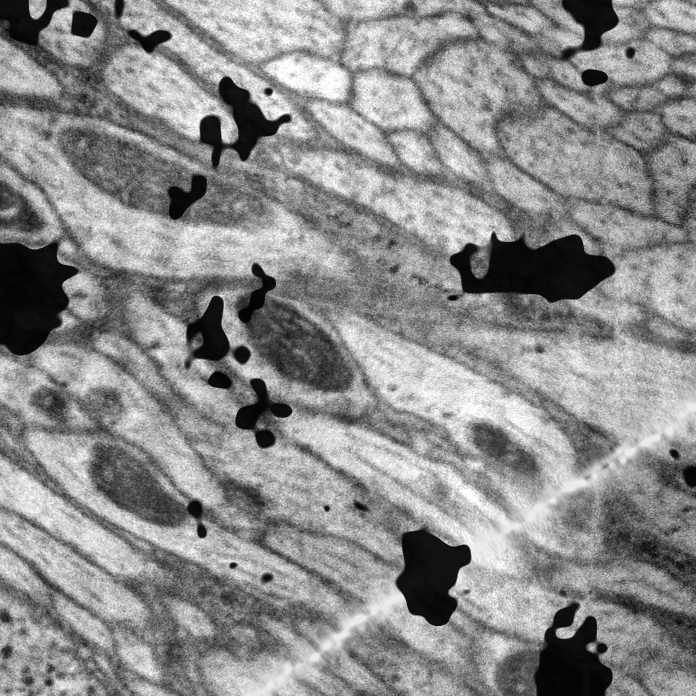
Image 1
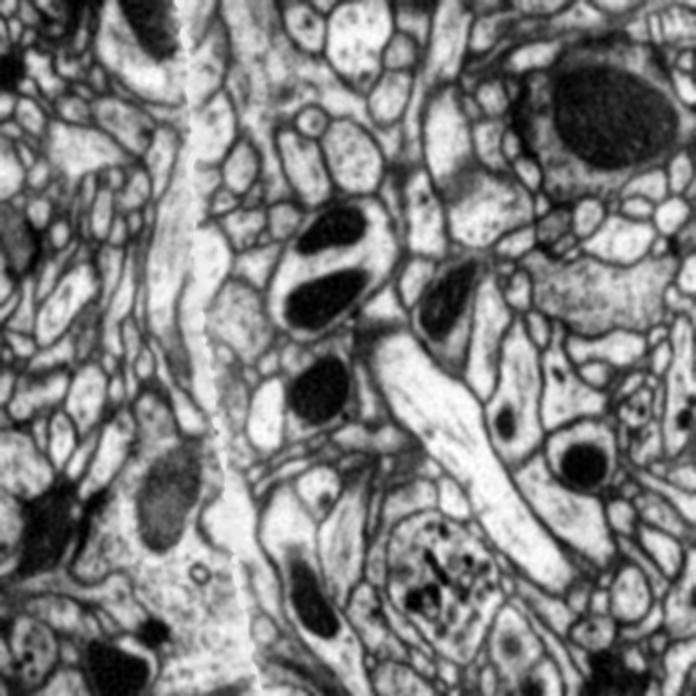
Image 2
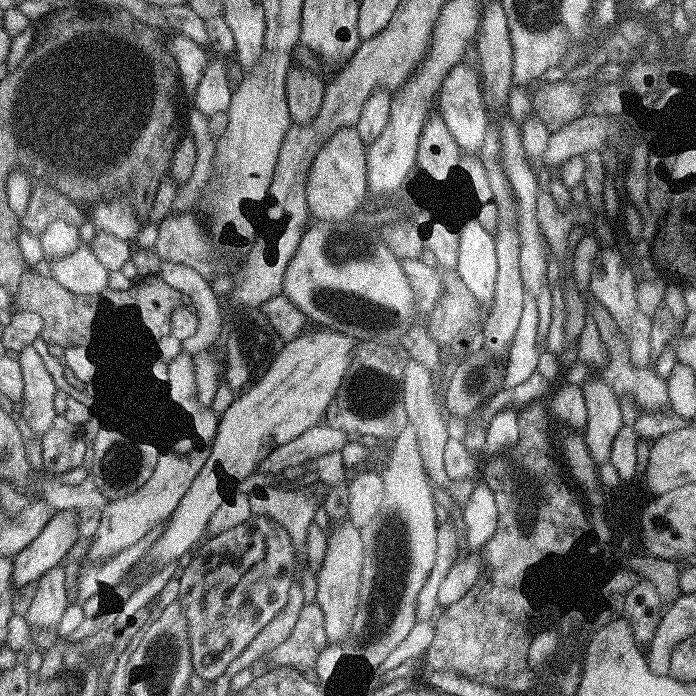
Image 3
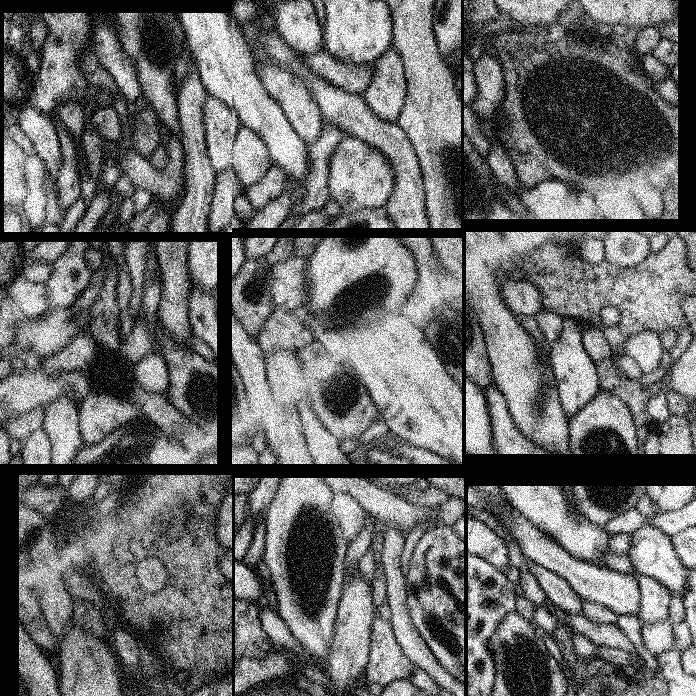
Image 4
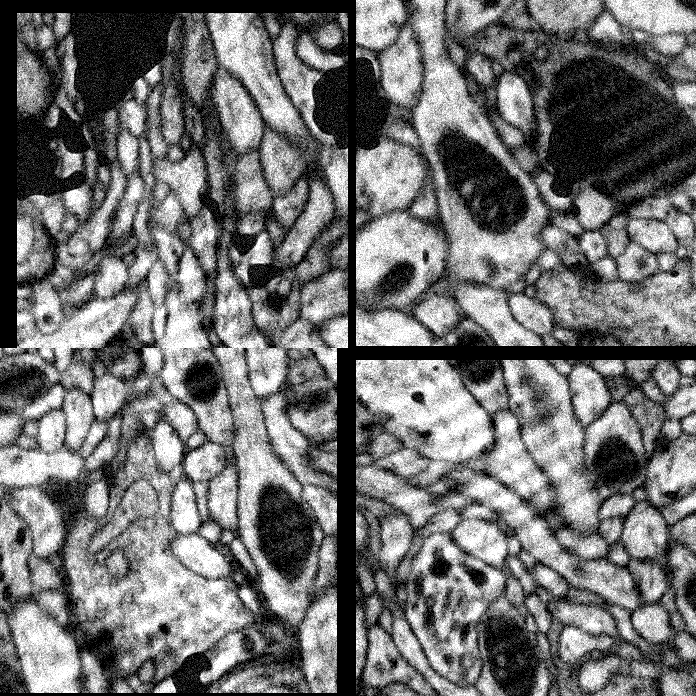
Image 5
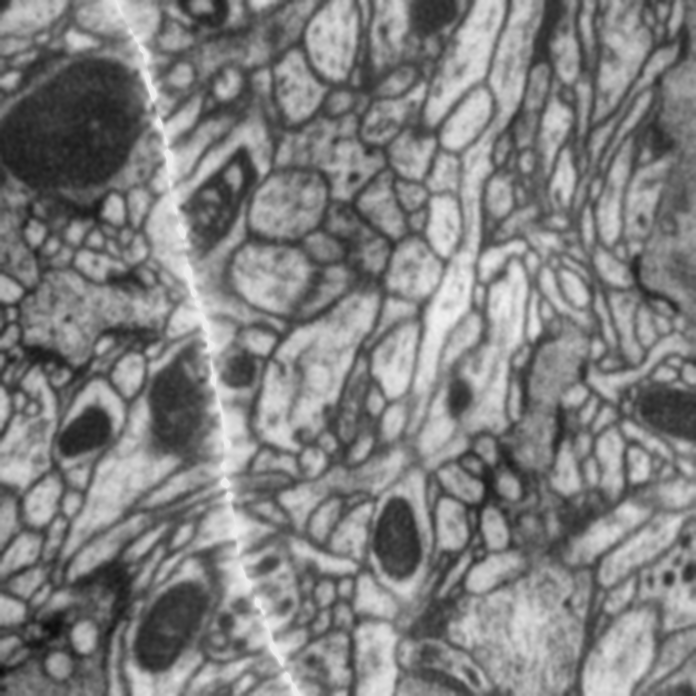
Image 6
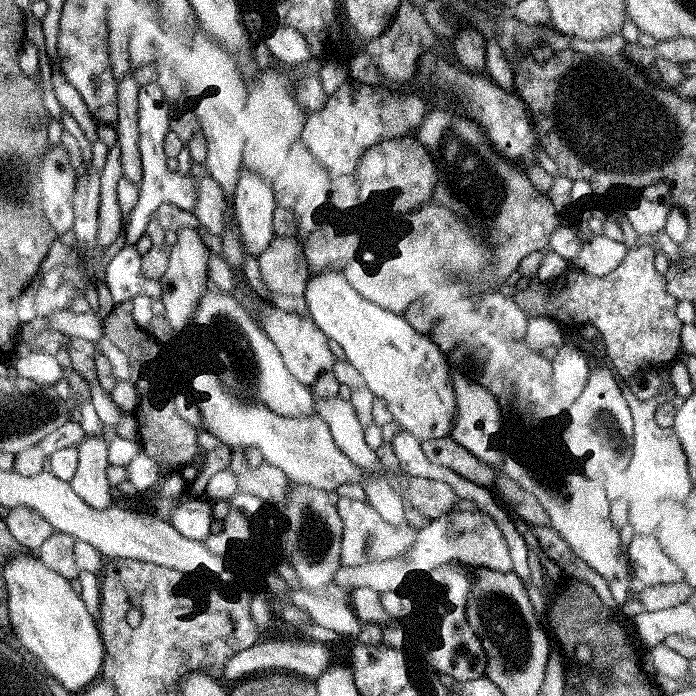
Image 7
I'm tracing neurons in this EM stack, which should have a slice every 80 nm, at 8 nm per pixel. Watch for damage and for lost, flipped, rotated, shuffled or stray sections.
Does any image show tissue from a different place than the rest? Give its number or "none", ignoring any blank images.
1

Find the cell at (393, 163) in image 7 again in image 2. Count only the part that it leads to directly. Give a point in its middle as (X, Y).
(356, 165)

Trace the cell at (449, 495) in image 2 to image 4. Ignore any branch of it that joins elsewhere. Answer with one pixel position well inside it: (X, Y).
(474, 535)

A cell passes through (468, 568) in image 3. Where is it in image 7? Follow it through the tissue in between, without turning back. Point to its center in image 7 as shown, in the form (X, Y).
(119, 533)

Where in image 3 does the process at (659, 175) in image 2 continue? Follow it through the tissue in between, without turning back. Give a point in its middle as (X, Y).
(42, 205)

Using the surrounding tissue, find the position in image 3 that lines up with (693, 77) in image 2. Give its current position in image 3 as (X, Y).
(8, 46)

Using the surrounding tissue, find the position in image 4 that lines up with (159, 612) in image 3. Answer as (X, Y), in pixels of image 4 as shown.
(530, 628)

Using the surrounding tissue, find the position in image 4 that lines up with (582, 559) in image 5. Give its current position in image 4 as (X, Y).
(589, 569)

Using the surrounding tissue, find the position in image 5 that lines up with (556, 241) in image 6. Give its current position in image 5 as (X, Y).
(138, 237)

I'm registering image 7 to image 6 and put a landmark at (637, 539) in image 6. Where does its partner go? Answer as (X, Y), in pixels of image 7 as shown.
(50, 522)

